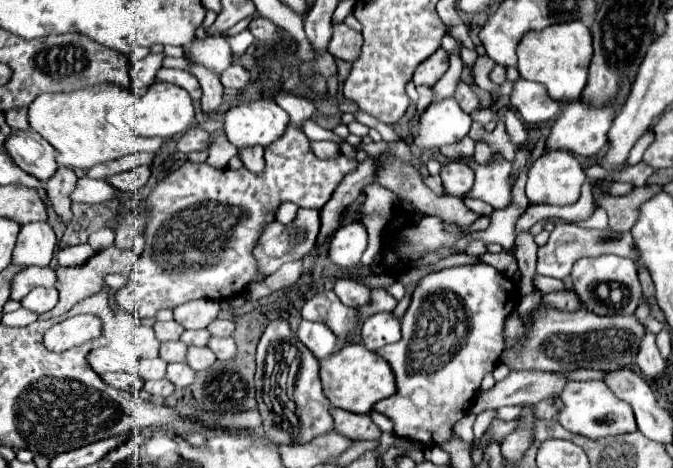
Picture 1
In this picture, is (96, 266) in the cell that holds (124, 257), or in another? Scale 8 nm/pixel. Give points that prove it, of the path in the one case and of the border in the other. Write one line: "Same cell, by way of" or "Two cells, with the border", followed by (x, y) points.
Same cell, by way of (122, 259), (113, 252)

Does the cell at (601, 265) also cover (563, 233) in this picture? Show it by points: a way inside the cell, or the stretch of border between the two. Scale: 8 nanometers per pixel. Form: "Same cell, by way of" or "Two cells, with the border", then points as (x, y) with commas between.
Two cells, with the border (568, 281), (573, 265), (580, 258), (596, 258), (596, 256), (615, 254), (616, 256), (630, 258), (630, 260), (638, 262)

